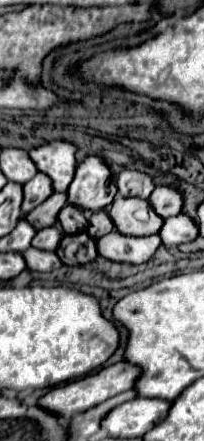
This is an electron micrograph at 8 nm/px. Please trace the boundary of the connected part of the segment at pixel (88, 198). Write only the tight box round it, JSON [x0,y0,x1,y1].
[68,155,118,211]

